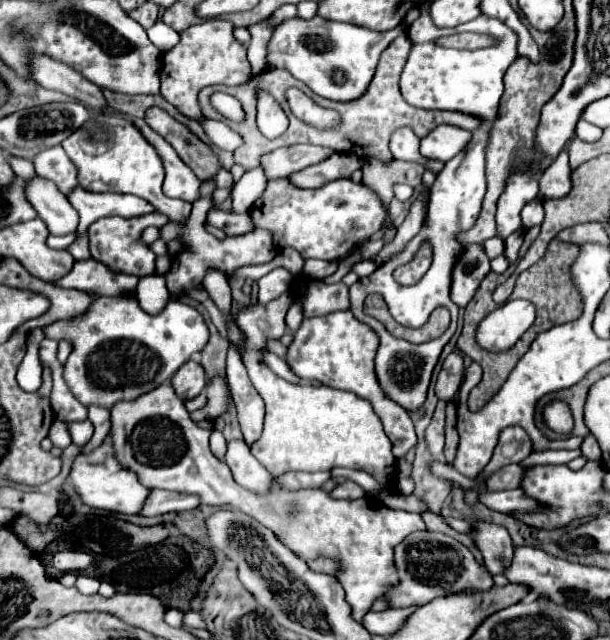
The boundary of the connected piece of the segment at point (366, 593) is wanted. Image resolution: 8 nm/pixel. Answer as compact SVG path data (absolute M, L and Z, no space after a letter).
M169 383L159 385L157 389L143 393L133 401L117 401L111 407L111 429L113 429L113 445L117 445L117 457L121 457L123 465L129 465L129 469L139 473L143 485L149 485L153 489L177 491L177 493L195 493L201 497L201 503L215 505L215 507L231 505L243 511L245 515L253 517L273 533L279 533L283 543L305 559L311 559L317 553L329 553L329 557L337 557L343 565L347 565L345 567L347 571L341 573L341 577L337 579L347 593L347 603L353 609L353 619L359 623L363 623L365 613L369 613L371 605L377 599L381 599L389 587L399 585L399 575L393 559L395 545L399 545L407 535L427 529L421 515L387 509L385 505L381 505L379 501L375 503L369 497L361 497L355 501L339 501L339 499L331 499L329 493L323 489L301 489L301 491L281 491L279 501L275 503L269 501L269 495L257 495L239 487L232 473L229 473L229 467L211 453L209 449L211 431L201 429L191 421L183 401L177 397L175 389Z

